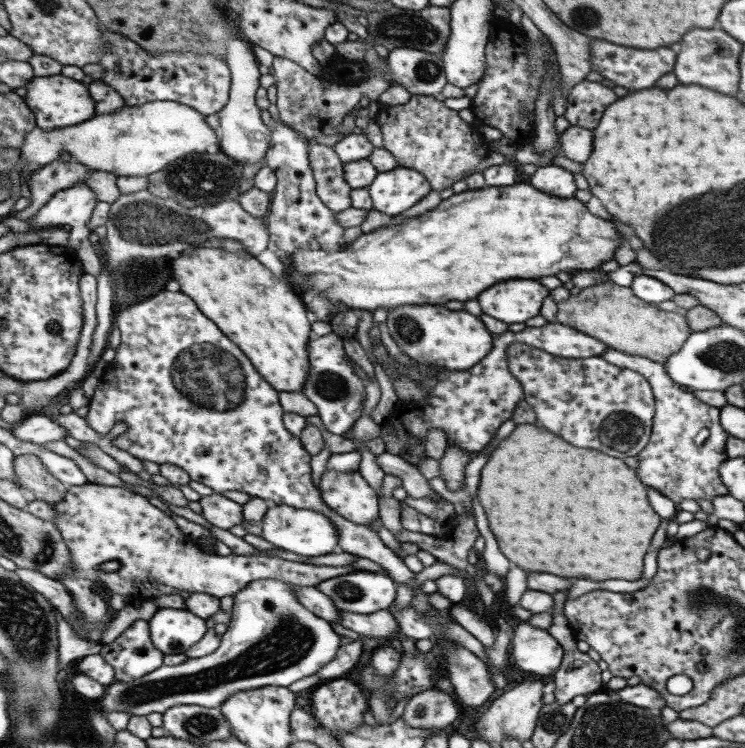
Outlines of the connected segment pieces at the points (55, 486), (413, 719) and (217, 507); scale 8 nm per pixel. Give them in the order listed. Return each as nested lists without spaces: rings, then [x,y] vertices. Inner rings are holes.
[[[33,454],[15,455],[13,475],[19,487],[27,489],[37,500],[47,504],[59,502],[67,492],[67,486],[49,474]]]
[[[429,689],[413,695],[404,705],[402,719],[409,728],[443,730],[457,718],[458,705],[439,689]]]
[[[219,493],[203,496],[198,502],[202,508],[200,515],[211,527],[228,530],[244,520],[242,506],[233,500],[227,500]]]

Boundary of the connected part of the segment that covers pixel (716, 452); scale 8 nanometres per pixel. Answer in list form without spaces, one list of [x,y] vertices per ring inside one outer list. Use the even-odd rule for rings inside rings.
[[[611,347],[605,349],[600,357],[613,366],[633,369],[633,372],[644,376],[652,390],[652,427],[645,448],[636,456],[637,478],[676,505],[680,500],[711,500],[714,496],[727,495],[727,489],[719,479],[719,468],[728,459],[725,452],[728,434],[719,424],[719,409],[701,402],[693,393],[675,384],[662,364]]]

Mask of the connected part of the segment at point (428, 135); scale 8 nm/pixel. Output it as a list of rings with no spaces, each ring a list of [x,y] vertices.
[[[411,96],[406,104],[389,106],[385,113],[379,112],[376,121],[382,136],[382,147],[395,157],[398,166],[420,172],[431,190],[438,192],[463,179],[465,174],[476,172],[489,152],[479,132],[473,132],[469,123],[461,120],[458,112],[445,108],[432,96]]]

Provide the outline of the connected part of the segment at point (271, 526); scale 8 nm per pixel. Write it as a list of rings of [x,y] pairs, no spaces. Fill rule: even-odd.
[[[275,505],[261,516],[261,537],[278,549],[289,550],[299,556],[321,556],[338,551],[337,532],[331,528],[329,520],[313,510],[293,508],[287,505]]]

